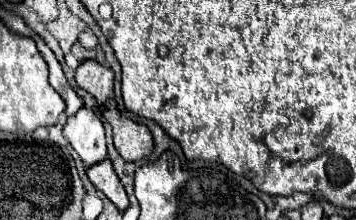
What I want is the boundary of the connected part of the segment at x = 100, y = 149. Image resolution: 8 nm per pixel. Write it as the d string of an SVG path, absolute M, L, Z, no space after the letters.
M81 108L77 114L69 116L63 126L63 136L81 156L85 166L93 166L105 160L107 156L105 128L93 110Z

